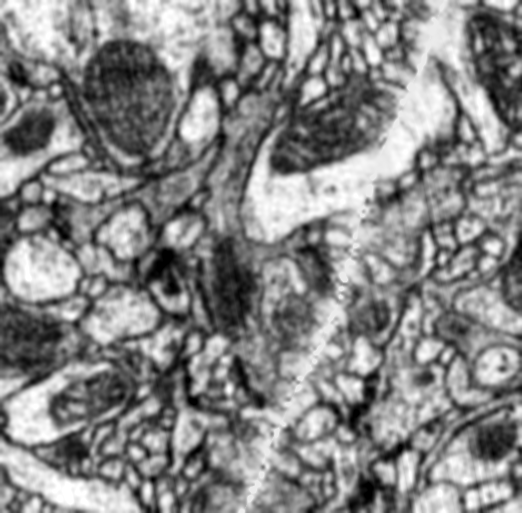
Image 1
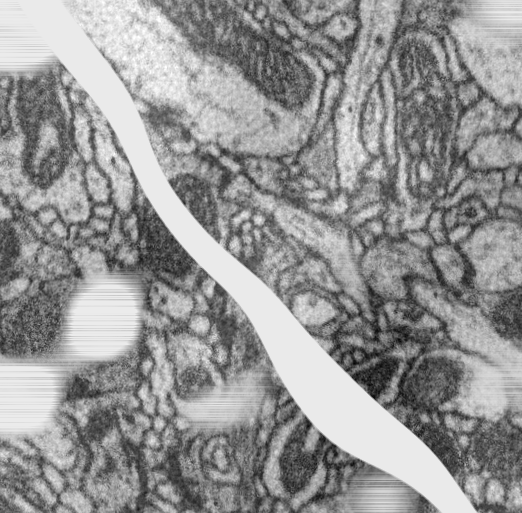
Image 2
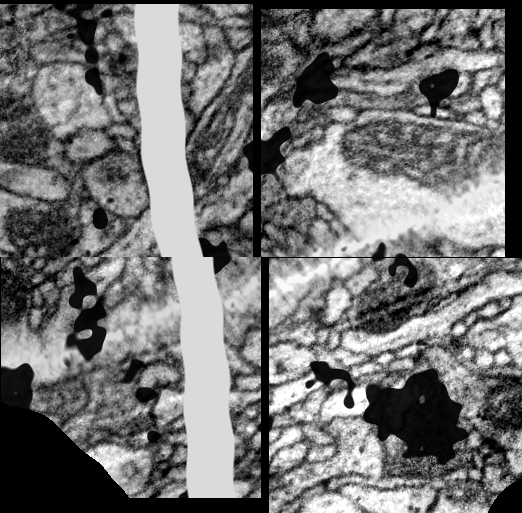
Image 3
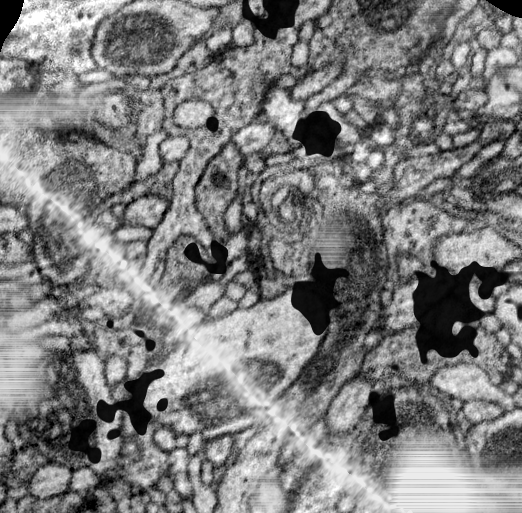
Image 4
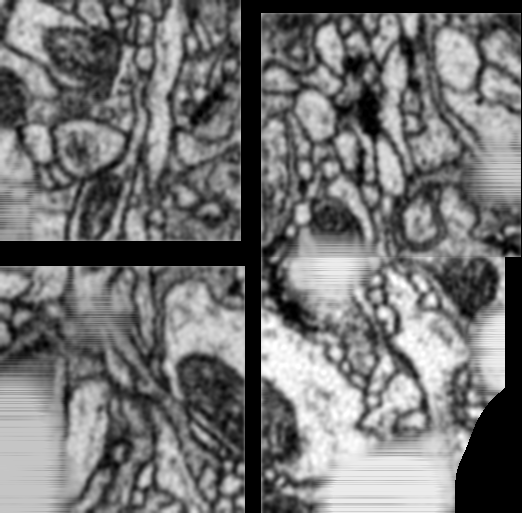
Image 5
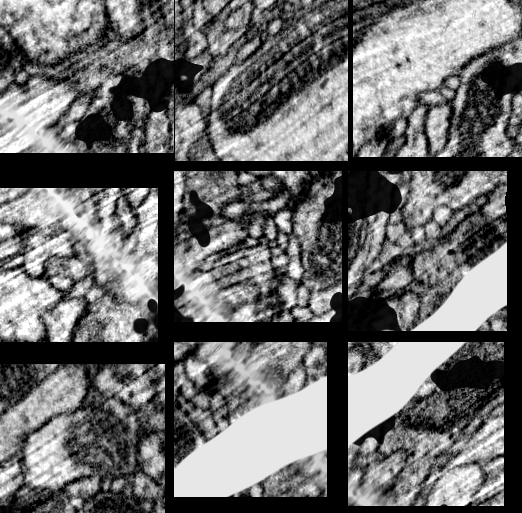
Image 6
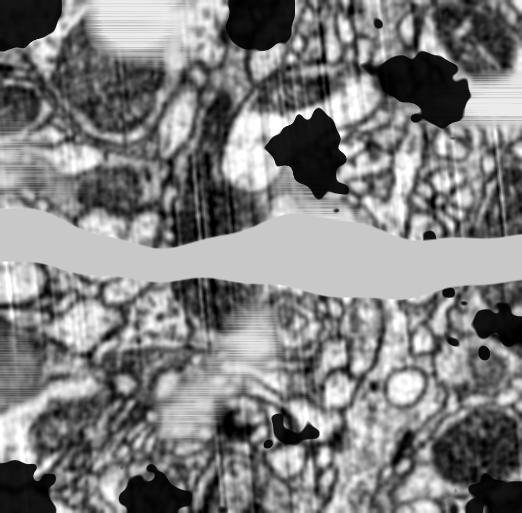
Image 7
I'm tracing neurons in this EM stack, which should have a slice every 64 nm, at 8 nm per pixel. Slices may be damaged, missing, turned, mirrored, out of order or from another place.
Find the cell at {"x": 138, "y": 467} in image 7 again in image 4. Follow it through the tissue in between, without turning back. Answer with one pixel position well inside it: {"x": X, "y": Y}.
{"x": 470, "y": 99}

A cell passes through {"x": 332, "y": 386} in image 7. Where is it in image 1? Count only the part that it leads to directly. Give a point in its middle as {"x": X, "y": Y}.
{"x": 365, "y": 360}

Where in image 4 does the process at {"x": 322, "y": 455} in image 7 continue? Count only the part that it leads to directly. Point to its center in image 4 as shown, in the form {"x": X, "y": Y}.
{"x": 299, "y": 54}

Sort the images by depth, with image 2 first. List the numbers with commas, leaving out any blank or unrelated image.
2, 6, 3, 5, 1, 4, 7

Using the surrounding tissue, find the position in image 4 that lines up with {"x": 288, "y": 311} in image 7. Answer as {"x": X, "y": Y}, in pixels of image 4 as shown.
{"x": 287, "y": 218}

